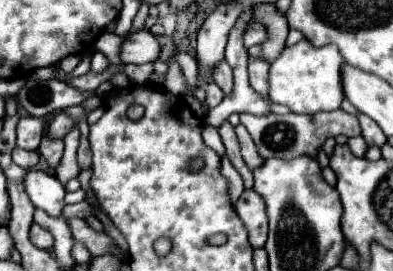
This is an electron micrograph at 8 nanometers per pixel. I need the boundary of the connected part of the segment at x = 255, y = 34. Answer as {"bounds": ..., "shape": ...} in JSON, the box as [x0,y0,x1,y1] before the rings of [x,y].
{"bounds":[244,22,266,48],"shape":[[[250,22],[248,28],[246,28],[246,32],[244,32],[244,46],[250,48],[250,46],[254,46],[254,44],[264,42],[264,38],[266,38],[264,26],[258,24],[258,22]]]}

